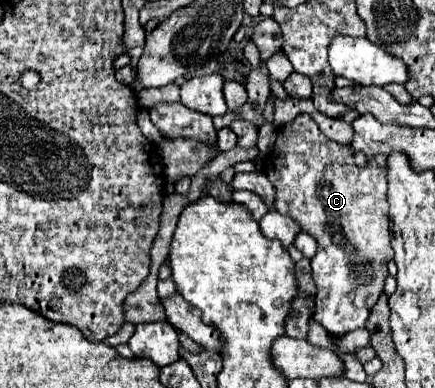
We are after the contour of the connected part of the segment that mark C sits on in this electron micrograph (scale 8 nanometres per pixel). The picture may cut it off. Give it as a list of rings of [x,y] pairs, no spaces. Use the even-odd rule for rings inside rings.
[[[298,115],[292,123],[278,129],[274,151],[266,157],[264,173],[276,187],[276,209],[300,223],[304,231],[314,235],[318,241],[318,251],[310,259],[312,279],[316,283],[316,309],[314,319],[332,335],[342,335],[344,331],[354,331],[366,325],[366,319],[376,305],[380,293],[384,291],[384,281],[388,275],[386,263],[394,257],[390,247],[390,219],[388,219],[388,199],[386,199],[386,177],[388,165],[384,155],[366,159],[362,153],[354,153],[352,147],[330,141],[310,115]]]

